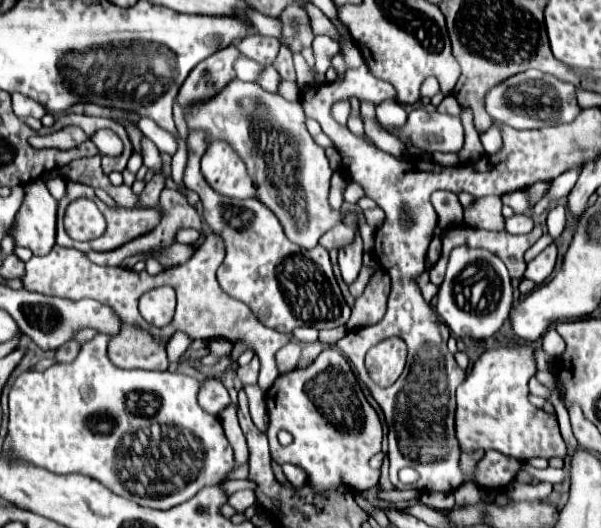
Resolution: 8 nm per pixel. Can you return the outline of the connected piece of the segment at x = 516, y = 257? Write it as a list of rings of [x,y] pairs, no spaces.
[[[534,225],[534,229],[528,235],[510,235],[508,231],[486,231],[486,229],[474,229],[474,227],[454,227],[454,229],[447,230],[445,233],[443,235],[444,238],[442,238],[440,258],[436,262],[436,265],[430,269],[430,280],[437,286],[440,286],[444,280],[446,265],[448,265],[448,259],[452,249],[465,244],[470,247],[478,247],[478,249],[492,251],[494,255],[498,255],[506,263],[512,279],[520,279],[524,275],[524,271],[526,271],[524,253],[542,237],[544,231],[542,231],[540,225]]]

